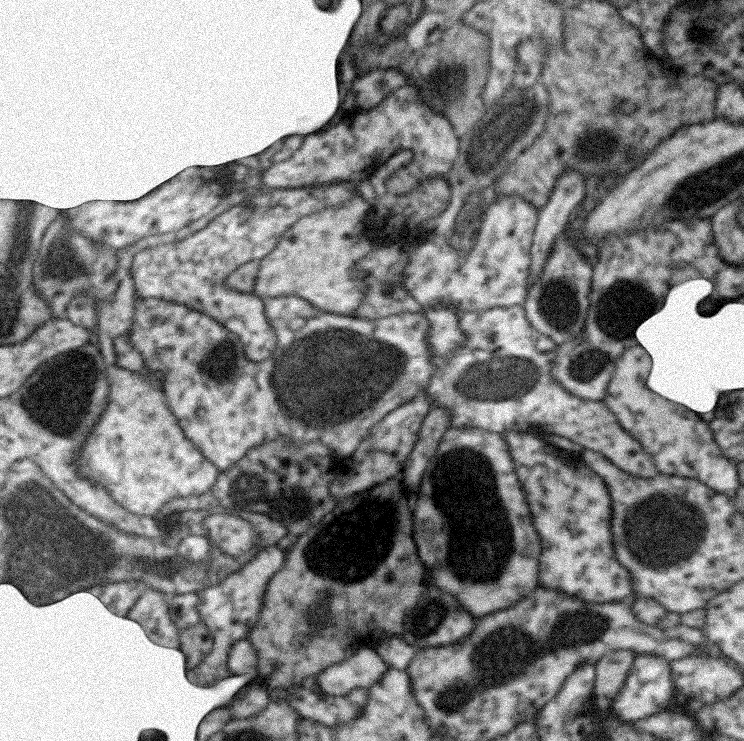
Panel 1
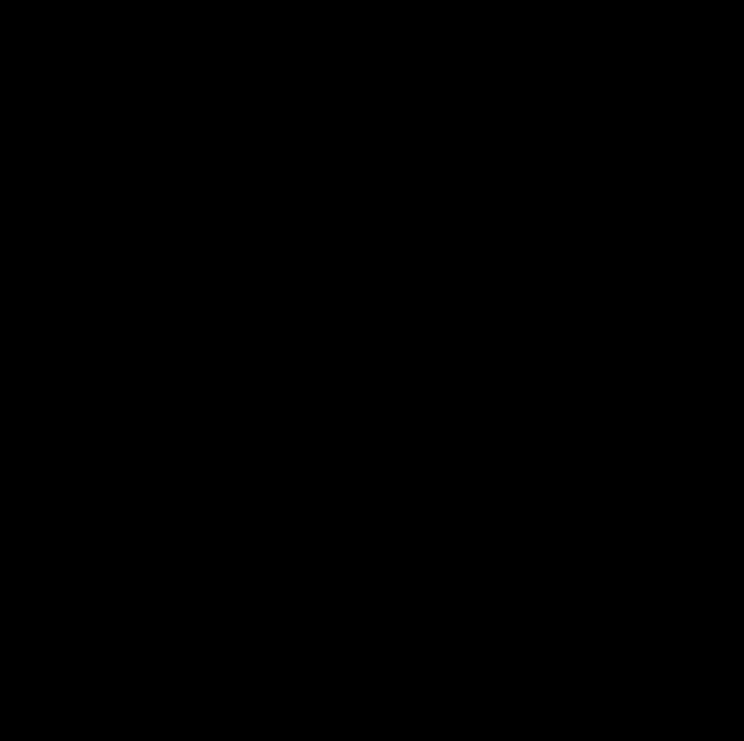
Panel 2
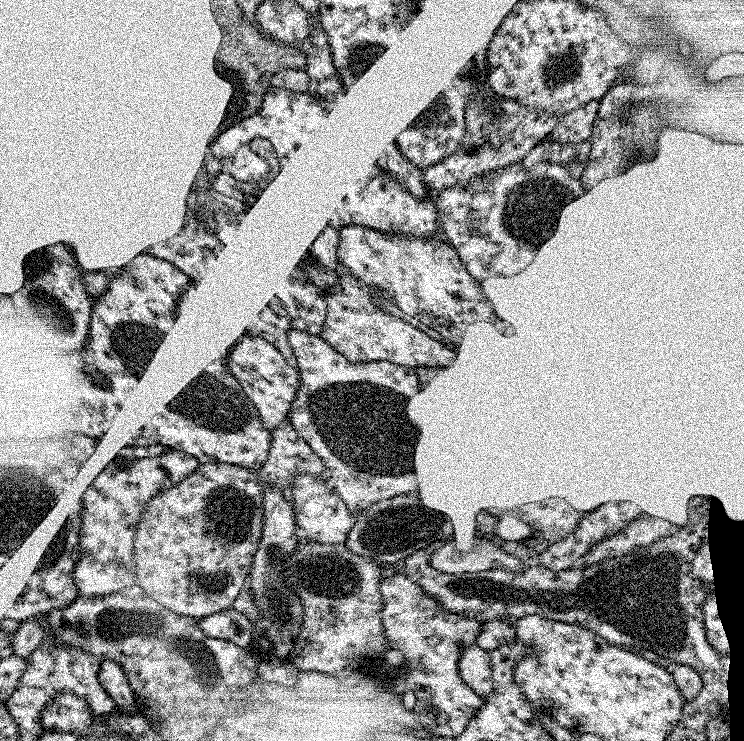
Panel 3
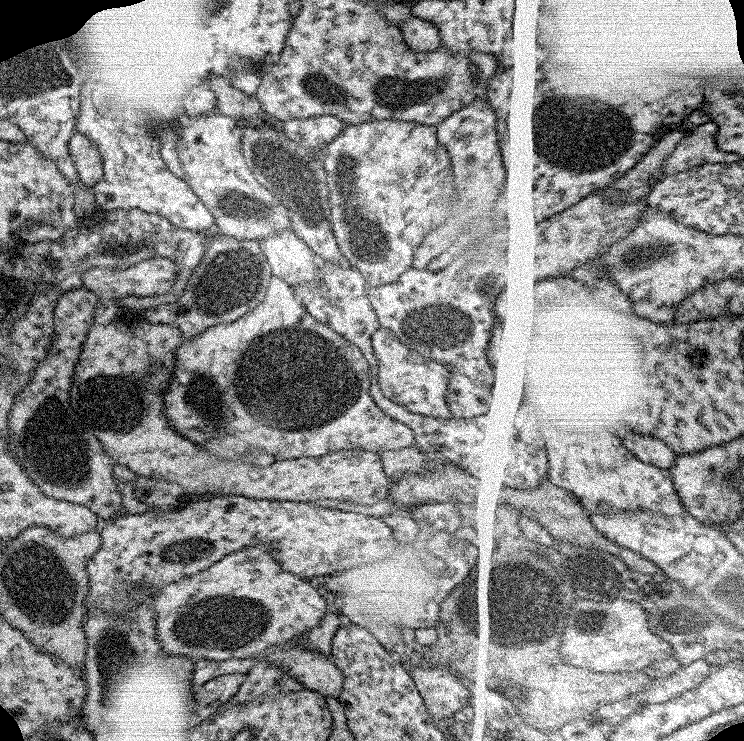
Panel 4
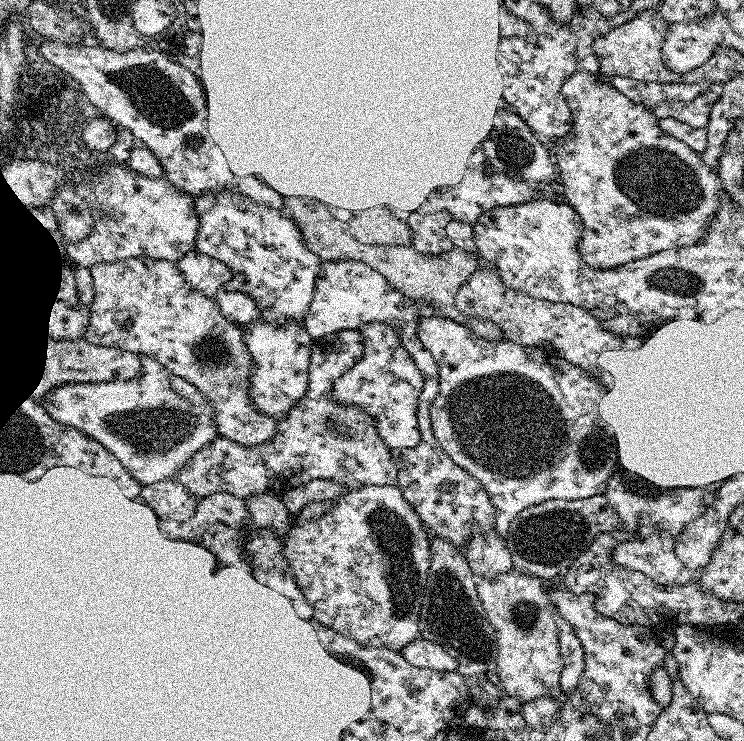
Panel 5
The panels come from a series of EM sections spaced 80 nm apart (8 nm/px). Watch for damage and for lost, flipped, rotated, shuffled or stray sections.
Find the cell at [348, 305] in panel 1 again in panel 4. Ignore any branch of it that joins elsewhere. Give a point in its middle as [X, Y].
[125, 362]

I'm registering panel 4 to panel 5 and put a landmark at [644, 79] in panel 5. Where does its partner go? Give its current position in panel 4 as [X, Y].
[275, 702]

